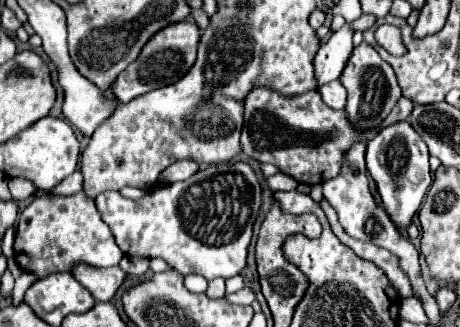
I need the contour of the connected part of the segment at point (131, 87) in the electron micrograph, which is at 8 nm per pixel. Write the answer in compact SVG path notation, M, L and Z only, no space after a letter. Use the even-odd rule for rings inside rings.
M189 20L169 24L167 28L161 28L159 32L155 32L151 36L151 40L143 46L137 60L131 62L127 66L127 70L121 72L117 76L117 80L111 84L111 92L115 94L115 98L121 104L127 104L127 102L131 102L133 98L137 98L137 96L141 96L145 92L169 86L175 80L179 80L187 72L187 68L191 68L191 64L195 62L199 36L201 36L201 30Z

